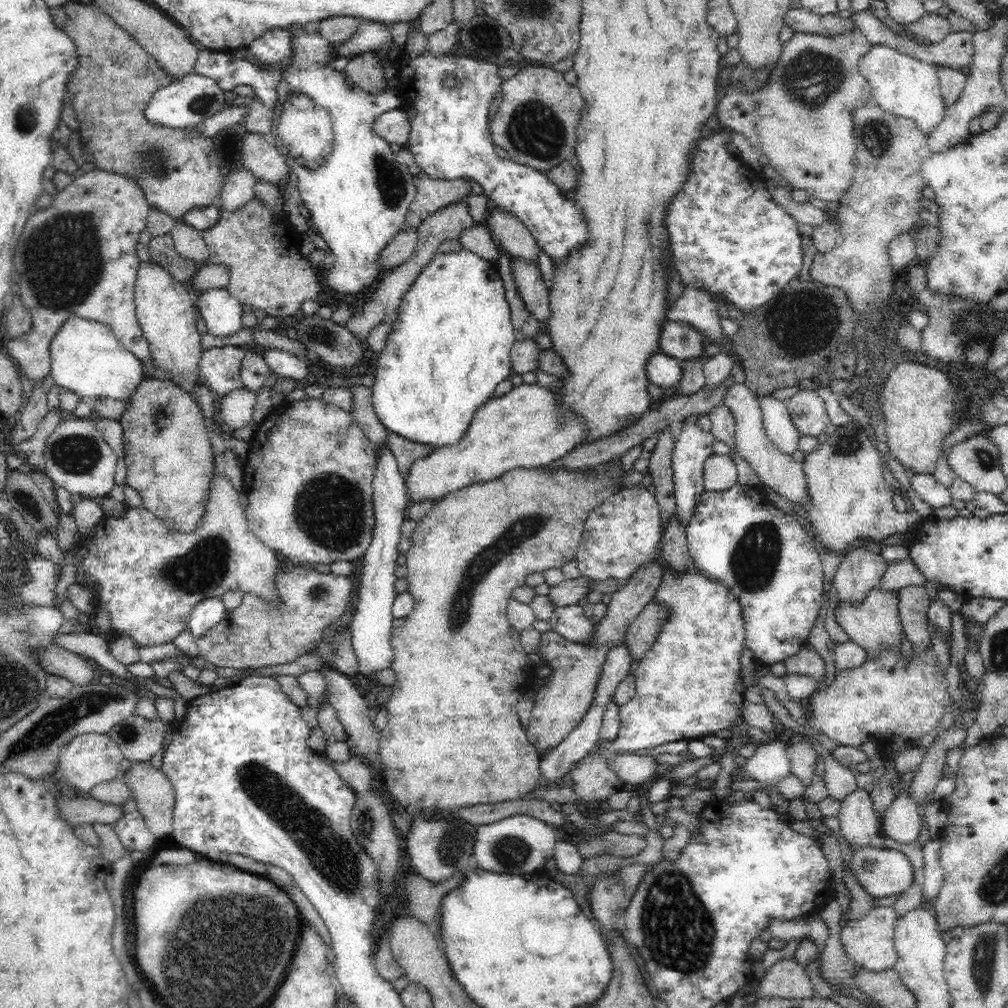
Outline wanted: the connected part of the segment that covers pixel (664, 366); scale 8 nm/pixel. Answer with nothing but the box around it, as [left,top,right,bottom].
[644,352,682,388]

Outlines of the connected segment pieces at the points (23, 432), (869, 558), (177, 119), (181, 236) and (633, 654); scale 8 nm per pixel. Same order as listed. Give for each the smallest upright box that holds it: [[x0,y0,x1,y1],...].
[[10,374,55,445],[833,545,886,602],[144,72,227,129],[170,220,208,262],[624,601,666,662]]

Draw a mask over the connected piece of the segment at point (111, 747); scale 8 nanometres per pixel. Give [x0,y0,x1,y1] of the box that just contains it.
[58,733,124,795]

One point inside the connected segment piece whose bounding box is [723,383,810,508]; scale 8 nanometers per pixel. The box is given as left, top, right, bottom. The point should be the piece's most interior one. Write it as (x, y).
(781, 473)

